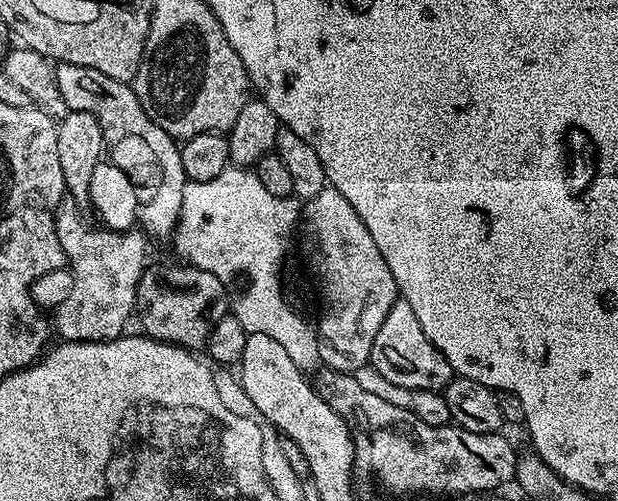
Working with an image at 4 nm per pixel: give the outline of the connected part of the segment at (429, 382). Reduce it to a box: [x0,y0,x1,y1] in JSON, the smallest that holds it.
[368,299,455,390]

